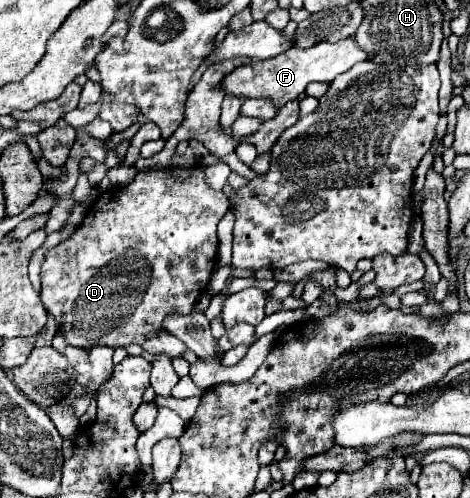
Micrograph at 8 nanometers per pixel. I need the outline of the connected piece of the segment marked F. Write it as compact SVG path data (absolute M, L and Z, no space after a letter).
M354 36L342 38L336 44L328 44L328 42L318 42L310 48L288 48L286 52L266 58L266 60L252 60L246 66L236 68L232 74L228 74L222 80L222 90L226 94L238 94L244 98L270 98L276 108L280 108L280 104L286 104L288 100L298 98L306 86L310 82L326 82L330 84L338 74L350 70L356 62L370 58L370 52L364 52Z

